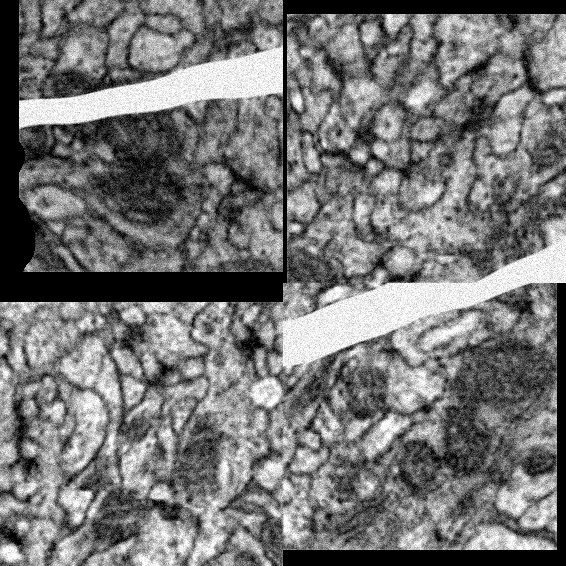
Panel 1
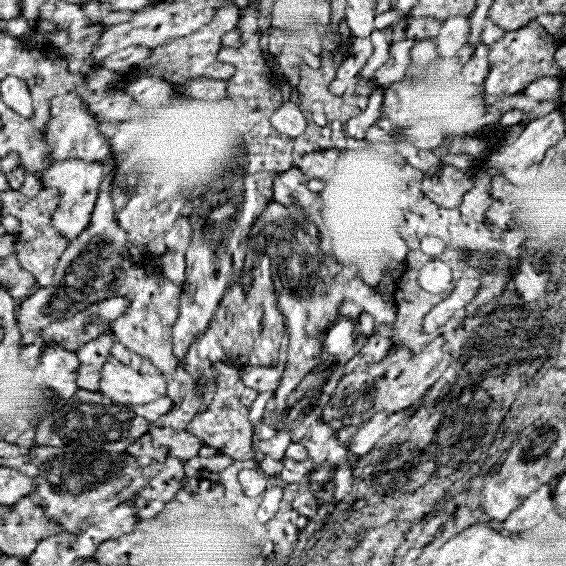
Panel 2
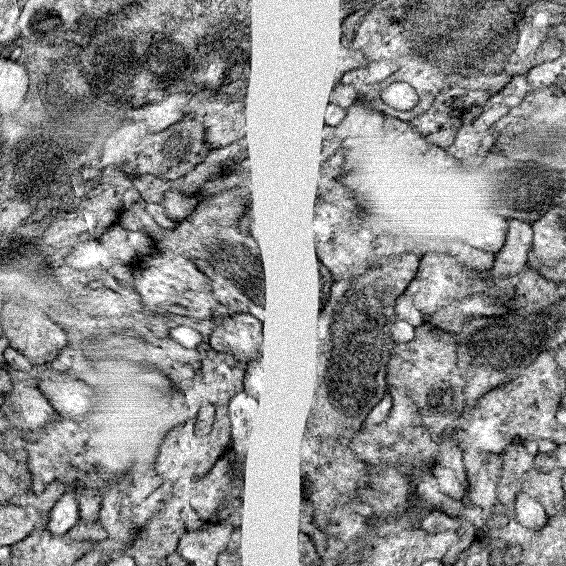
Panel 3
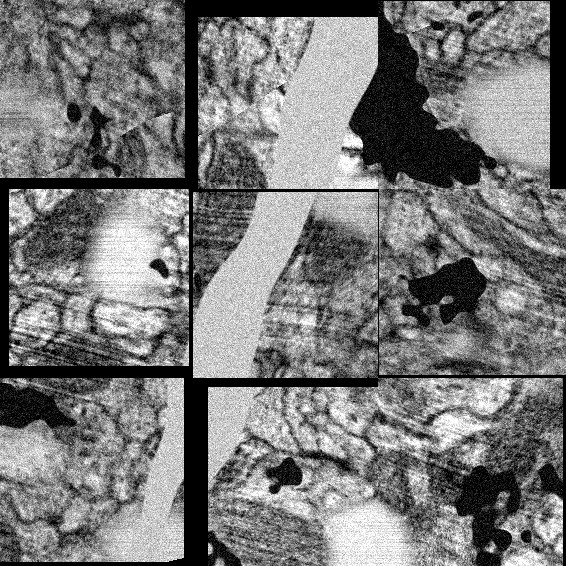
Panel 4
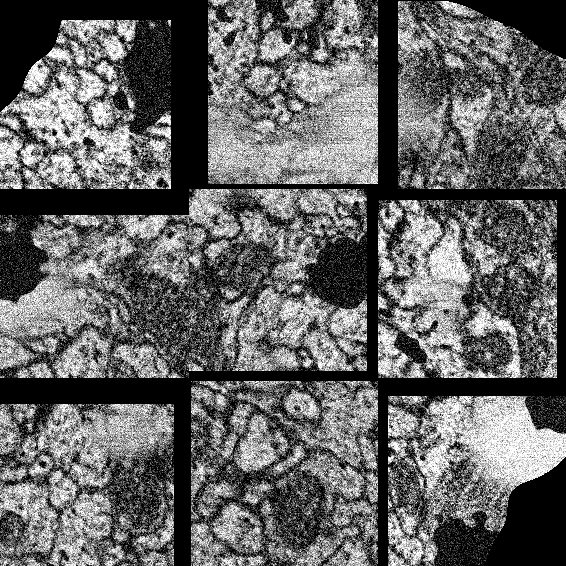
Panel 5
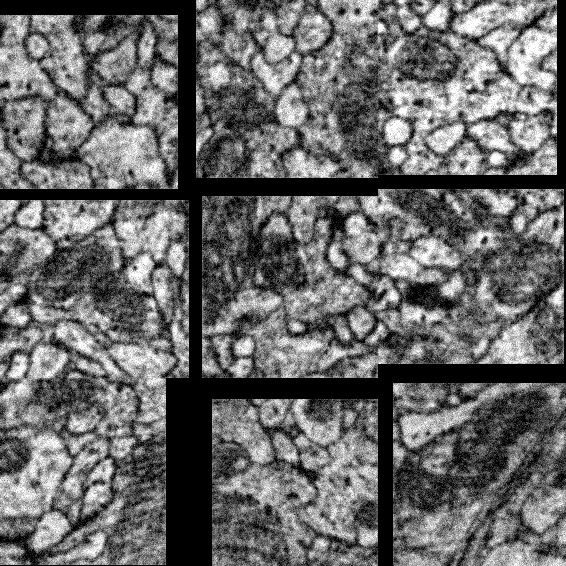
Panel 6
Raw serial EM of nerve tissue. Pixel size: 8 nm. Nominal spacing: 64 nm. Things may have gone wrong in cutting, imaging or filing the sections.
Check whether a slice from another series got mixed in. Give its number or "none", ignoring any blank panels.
none

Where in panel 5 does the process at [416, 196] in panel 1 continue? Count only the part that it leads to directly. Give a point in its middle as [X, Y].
[312, 83]

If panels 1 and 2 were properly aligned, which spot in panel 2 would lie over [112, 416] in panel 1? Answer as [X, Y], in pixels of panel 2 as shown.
[99, 176]

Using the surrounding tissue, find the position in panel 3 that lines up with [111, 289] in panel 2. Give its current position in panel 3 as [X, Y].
[477, 323]

